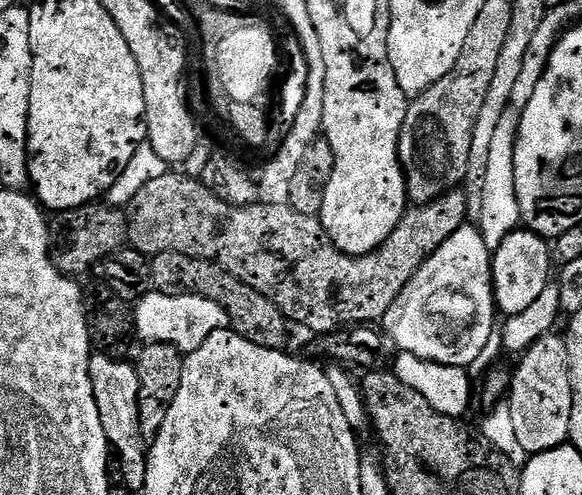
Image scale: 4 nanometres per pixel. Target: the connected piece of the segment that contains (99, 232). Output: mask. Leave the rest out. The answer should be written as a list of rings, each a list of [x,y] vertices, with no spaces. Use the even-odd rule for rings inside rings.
[[[89,204],[77,210],[65,210],[51,219],[48,244],[52,263],[61,274],[80,276],[93,269],[96,263],[117,253],[126,242],[126,226],[122,214],[111,204]]]

